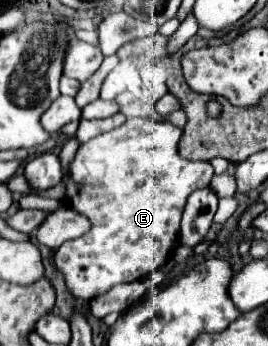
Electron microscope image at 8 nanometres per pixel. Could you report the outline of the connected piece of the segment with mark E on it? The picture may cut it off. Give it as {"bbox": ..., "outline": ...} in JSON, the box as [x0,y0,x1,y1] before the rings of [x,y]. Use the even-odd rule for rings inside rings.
{"bbox":[55,118,213,300],"outline":[[[131,118],[119,128],[105,132],[87,144],[81,144],[75,160],[71,164],[69,176],[65,176],[67,184],[67,196],[65,204],[81,212],[91,220],[91,230],[83,238],[69,240],[61,244],[55,250],[55,264],[65,276],[65,284],[71,290],[75,298],[91,300],[93,296],[99,296],[107,292],[115,284],[133,282],[141,276],[147,276],[155,272],[163,262],[171,258],[173,242],[179,238],[179,222],[181,212],[185,208],[185,202],[191,192],[205,188],[211,182],[213,168],[211,164],[191,162],[181,158],[179,154],[179,140],[183,136],[183,130],[169,124],[169,122],[155,122],[151,118]],[[137,240],[155,240],[159,246],[155,246],[155,252],[151,254],[151,264],[141,262],[141,246],[133,246]]]}

